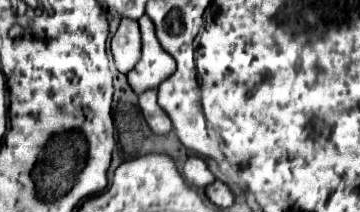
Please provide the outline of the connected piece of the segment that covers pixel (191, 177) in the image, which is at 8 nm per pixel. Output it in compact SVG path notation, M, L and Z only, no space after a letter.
M190 156L186 160L186 166L184 166L184 178L188 184L196 186L196 188L206 188L208 184L212 184L216 178L214 174L210 172L208 164L204 158L198 158L198 156Z

